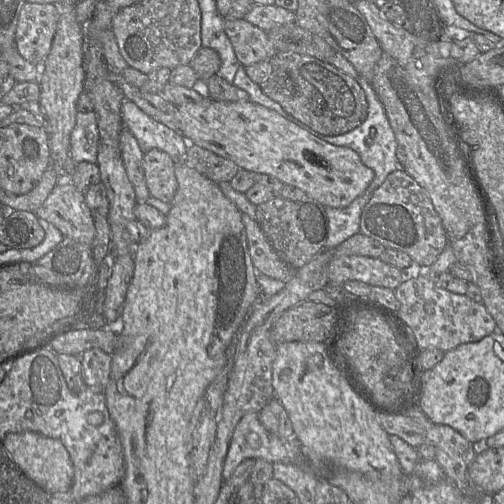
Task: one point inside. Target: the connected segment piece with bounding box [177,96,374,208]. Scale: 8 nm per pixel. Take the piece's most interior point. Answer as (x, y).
(257, 139)

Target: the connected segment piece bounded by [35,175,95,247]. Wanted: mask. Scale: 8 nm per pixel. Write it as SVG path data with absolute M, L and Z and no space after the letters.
M59 175L59 182L35 214L54 225L63 237L93 246L93 214L86 204L85 194L73 185L69 175Z

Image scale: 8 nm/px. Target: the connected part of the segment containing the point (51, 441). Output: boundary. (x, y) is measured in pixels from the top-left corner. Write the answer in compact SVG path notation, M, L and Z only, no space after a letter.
M23 431L6 434L2 444L22 473L49 494L68 492L71 489L74 467L60 440L36 432Z

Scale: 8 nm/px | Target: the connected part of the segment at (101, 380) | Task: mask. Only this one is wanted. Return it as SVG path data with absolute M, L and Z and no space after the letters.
M98 348L86 350L80 356L85 384L96 393L102 393L110 380L112 355Z

